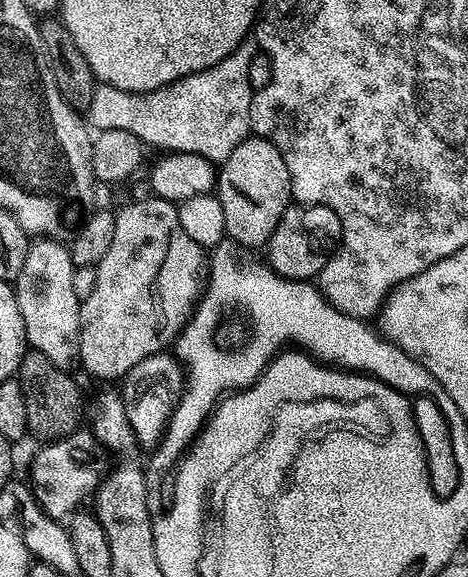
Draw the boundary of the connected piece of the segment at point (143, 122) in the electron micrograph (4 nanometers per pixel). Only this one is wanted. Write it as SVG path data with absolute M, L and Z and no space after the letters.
M250 36L238 44L237 47L219 64L207 68L203 72L195 72L186 78L180 78L170 86L160 86L157 90L149 90L146 94L136 94L120 90L114 86L104 84L94 85L91 100L87 105L87 122L94 131L126 130L135 136L146 147L159 146L163 152L179 154L198 154L208 162L220 164L239 148L243 139L250 137L251 131L251 100L255 91L247 80L247 72L251 69L251 60L259 53L256 37Z

